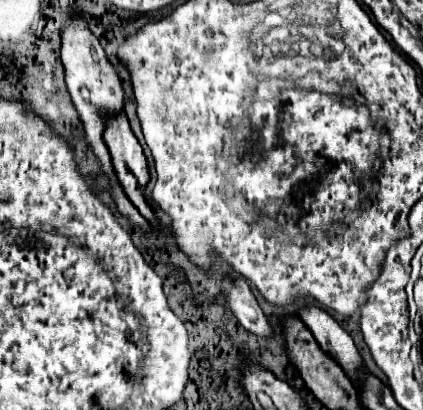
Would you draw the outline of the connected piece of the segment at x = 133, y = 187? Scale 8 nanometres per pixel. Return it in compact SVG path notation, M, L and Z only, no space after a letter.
M124 112L118 114L118 116L114 116L112 120L108 120L106 130L104 130L104 142L106 142L108 150L110 150L112 166L114 166L114 170L116 170L116 176L118 176L118 180L120 180L120 184L122 184L126 196L128 196L130 202L140 210L140 214L142 214L154 228L158 228L158 220L156 220L156 216L154 216L154 212L152 212L152 208L148 206L146 196L144 196L146 186L148 186L148 182L150 182L150 170L148 170L148 164L146 164L146 156L144 156L144 152L142 152L140 142L138 142L136 136L132 134L130 124L128 124Z

